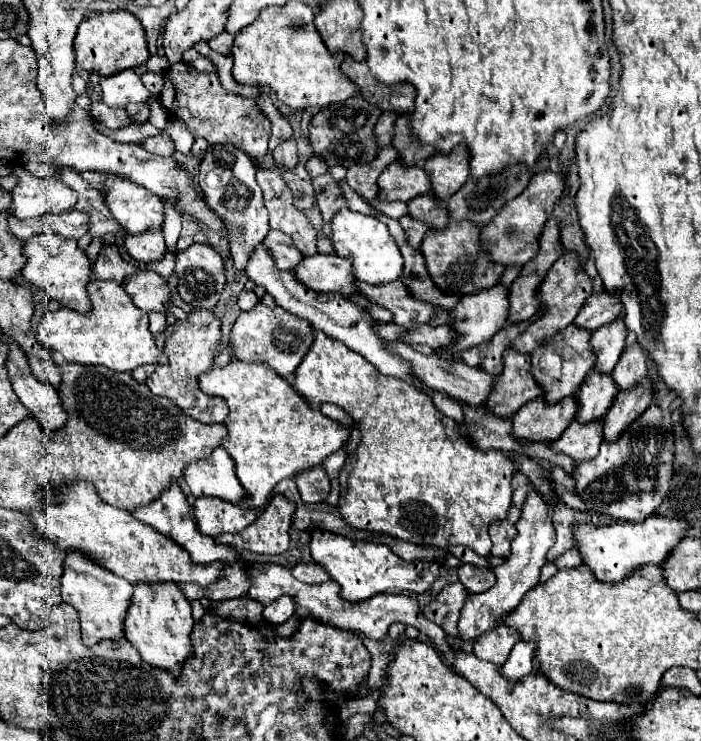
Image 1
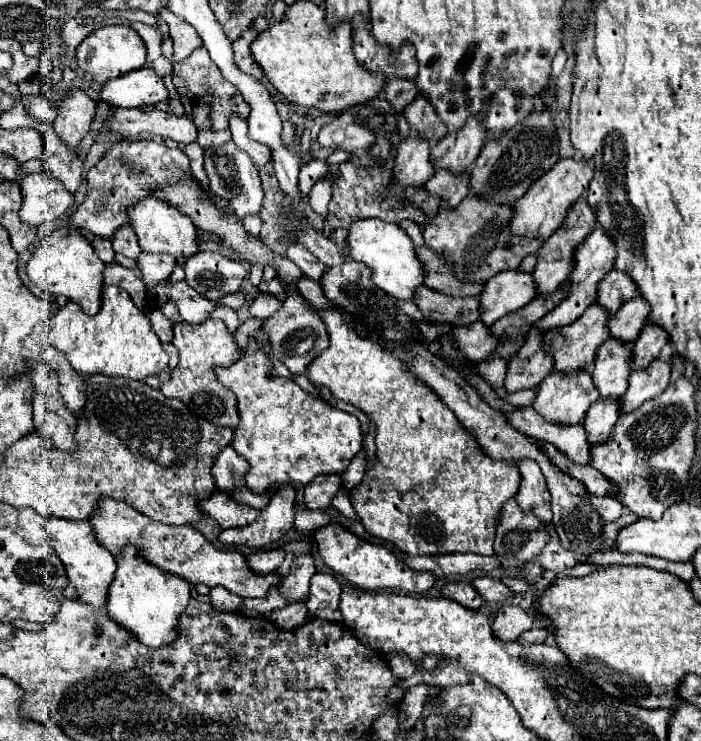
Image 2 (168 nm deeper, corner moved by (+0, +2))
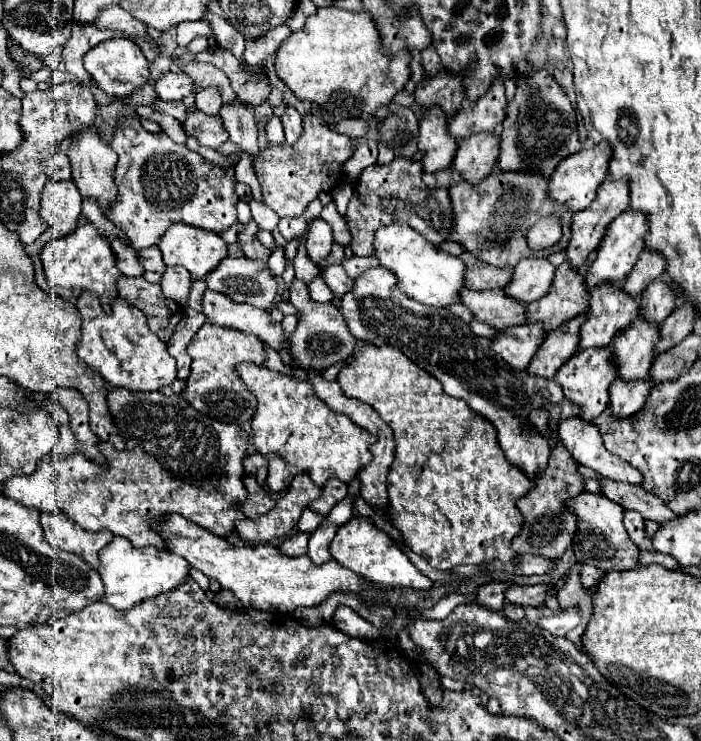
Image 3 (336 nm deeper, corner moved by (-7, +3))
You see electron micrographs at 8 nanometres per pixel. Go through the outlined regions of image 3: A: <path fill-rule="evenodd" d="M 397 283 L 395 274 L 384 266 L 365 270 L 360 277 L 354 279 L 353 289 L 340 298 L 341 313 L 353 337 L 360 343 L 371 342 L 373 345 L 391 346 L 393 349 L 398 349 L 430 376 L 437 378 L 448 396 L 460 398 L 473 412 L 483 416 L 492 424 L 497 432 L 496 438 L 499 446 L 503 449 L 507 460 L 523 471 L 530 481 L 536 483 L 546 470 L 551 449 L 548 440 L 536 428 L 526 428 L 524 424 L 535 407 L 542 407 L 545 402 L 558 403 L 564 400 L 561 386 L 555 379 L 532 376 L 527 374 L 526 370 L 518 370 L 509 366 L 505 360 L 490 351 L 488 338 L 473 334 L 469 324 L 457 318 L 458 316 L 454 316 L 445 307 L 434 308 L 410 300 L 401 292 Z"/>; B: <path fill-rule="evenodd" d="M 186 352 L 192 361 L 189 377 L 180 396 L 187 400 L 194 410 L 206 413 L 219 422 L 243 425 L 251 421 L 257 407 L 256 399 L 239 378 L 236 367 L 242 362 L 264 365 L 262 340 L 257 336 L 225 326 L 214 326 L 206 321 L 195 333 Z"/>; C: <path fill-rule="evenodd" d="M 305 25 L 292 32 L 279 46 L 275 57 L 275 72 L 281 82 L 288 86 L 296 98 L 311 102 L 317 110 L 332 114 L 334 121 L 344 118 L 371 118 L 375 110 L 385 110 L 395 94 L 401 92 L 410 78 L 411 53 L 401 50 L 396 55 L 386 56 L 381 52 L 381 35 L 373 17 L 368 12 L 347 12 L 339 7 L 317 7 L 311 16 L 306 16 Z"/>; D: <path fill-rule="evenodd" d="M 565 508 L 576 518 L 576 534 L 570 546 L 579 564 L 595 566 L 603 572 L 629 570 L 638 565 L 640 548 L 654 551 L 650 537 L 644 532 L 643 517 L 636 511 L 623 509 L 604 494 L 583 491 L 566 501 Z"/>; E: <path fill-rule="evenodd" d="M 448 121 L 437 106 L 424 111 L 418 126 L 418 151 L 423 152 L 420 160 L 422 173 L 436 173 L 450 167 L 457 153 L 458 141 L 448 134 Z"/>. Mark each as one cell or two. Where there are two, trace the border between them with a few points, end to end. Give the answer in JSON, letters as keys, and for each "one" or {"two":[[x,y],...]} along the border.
{"A":"one","B":"one","C":"one","D":{"two":[[624,509],[622,512],[622,524],[630,539],[640,547]]},"E":"one"}

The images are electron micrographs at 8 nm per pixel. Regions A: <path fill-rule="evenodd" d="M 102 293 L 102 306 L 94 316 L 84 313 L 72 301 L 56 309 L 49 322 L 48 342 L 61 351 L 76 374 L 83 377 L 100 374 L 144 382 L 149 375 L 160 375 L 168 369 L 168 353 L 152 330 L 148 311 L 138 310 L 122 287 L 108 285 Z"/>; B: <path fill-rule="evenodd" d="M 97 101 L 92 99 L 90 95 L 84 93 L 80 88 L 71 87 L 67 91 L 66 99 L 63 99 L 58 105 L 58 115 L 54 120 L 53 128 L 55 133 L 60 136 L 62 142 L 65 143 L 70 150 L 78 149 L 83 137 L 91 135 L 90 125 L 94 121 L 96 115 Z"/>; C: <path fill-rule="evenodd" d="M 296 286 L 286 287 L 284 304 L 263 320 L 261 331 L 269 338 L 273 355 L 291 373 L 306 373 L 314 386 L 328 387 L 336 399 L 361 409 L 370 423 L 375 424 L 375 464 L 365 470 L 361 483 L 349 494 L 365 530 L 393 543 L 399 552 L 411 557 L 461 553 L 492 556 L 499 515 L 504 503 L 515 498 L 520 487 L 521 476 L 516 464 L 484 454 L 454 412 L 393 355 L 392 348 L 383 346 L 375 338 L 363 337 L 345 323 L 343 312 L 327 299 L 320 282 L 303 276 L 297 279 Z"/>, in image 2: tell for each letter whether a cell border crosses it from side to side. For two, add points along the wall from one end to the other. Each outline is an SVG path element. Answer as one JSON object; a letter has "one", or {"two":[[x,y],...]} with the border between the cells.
{"A":"one","B":"one","C":{"two":[[297,288],[321,317],[329,338],[329,344],[307,367],[306,372]]}}

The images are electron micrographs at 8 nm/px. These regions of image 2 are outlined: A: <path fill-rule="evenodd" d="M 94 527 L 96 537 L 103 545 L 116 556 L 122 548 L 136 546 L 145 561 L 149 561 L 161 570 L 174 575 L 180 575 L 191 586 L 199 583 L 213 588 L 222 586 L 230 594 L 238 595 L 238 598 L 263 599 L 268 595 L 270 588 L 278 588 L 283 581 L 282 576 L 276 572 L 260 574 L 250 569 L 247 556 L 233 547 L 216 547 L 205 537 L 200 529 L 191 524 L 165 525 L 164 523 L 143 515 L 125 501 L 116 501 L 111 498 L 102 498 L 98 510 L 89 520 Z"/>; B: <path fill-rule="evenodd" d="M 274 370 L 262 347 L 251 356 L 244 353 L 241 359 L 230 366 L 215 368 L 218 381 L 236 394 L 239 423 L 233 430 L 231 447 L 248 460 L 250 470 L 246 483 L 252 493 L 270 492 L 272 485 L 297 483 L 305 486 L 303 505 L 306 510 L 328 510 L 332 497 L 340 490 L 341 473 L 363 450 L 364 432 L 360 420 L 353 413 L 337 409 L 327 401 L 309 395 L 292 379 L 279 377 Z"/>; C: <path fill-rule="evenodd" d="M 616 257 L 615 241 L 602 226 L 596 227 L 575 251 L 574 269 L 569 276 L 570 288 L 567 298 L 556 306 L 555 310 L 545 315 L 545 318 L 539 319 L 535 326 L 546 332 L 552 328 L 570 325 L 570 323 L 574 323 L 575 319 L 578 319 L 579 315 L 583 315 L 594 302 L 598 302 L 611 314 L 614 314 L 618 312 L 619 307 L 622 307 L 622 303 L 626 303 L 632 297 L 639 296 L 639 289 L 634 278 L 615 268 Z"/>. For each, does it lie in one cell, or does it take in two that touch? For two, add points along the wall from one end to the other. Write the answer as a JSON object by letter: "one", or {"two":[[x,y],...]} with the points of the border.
{"A":"one","B":{"two":[[340,475],[336,473],[318,474],[304,485]]},"C":{"two":[[615,268],[599,282],[596,293],[597,301]]}}

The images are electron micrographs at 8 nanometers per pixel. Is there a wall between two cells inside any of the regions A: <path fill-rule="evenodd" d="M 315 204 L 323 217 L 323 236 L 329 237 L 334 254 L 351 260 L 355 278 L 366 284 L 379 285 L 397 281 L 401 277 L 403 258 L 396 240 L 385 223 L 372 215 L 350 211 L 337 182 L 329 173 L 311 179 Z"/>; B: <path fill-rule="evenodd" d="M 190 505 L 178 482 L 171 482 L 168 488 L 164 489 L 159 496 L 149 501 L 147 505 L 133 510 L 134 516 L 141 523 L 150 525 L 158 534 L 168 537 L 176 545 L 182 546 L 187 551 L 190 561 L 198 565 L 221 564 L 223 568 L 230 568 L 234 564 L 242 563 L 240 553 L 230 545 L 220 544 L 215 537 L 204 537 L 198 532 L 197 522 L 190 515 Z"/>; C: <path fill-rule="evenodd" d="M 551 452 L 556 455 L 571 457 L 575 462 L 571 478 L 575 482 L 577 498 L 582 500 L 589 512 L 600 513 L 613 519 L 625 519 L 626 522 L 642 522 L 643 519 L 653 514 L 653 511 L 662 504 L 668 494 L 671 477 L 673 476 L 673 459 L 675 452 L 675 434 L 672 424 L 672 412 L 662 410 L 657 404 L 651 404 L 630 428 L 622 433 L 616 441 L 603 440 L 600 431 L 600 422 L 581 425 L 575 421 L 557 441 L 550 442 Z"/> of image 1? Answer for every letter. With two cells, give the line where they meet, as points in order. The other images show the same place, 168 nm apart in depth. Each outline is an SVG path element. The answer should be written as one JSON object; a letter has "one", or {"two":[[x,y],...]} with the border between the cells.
{"A":{"two":[[346,208],[341,208],[328,221],[330,226],[329,236]]},"B":"one","C":{"two":[[602,439],[597,453],[592,458],[575,464]]}}

